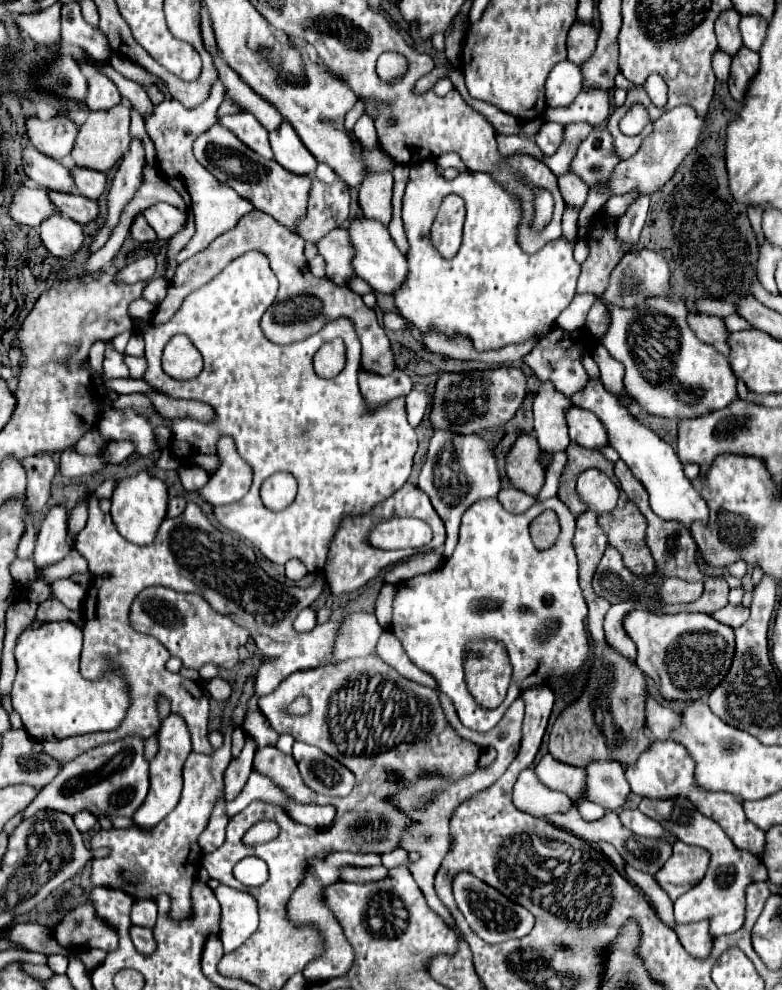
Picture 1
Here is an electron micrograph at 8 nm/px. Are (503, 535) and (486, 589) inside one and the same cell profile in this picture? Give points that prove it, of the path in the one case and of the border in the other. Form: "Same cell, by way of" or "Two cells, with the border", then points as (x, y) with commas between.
Same cell, by way of (489, 586)

